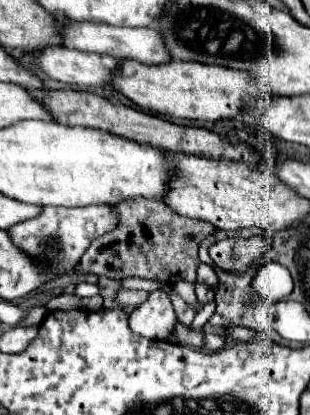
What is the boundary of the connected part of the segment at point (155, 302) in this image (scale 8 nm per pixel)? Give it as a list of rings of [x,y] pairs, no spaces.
[[[155,289],[149,293],[147,301],[139,305],[129,315],[129,327],[135,335],[149,337],[149,339],[171,339],[171,331],[177,323],[173,305],[169,295],[163,289]]]

